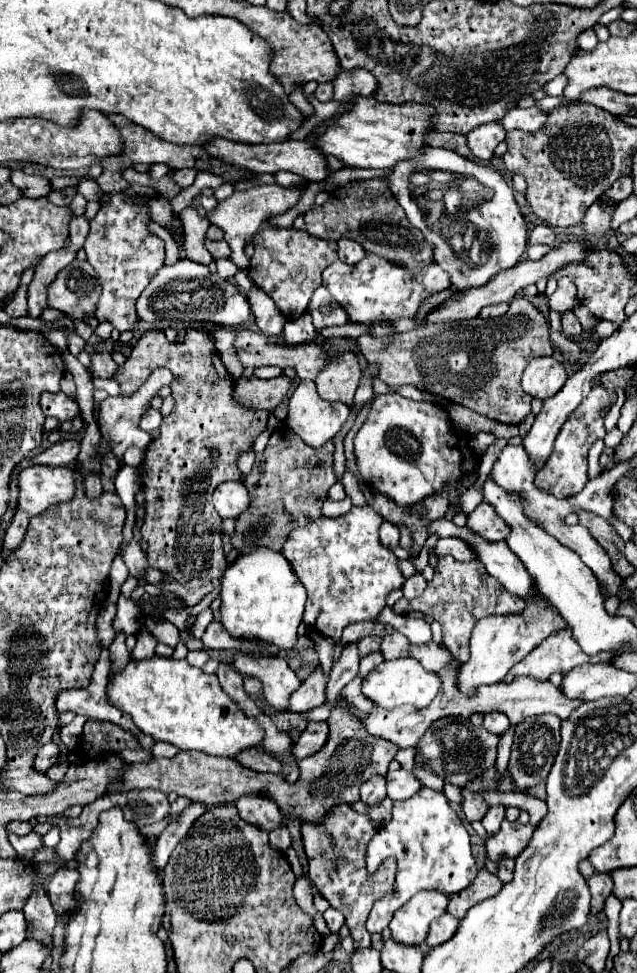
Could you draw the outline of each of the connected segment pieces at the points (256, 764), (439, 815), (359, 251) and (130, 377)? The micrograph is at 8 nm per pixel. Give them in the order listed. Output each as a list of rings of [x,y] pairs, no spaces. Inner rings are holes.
[[[257,747],[241,751],[233,761],[239,761],[239,765],[249,767],[249,769],[259,771],[259,773],[279,773],[281,771],[279,761],[273,755],[265,753],[263,749],[257,749]]]
[[[421,787],[417,795],[405,801],[395,801],[391,815],[391,821],[379,827],[377,835],[367,845],[367,867],[371,871],[375,871],[379,863],[389,855],[397,859],[395,889],[391,895],[387,895],[387,899],[381,899],[373,905],[367,919],[369,933],[383,933],[393,913],[417,891],[435,889],[445,895],[453,895],[457,891],[463,891],[478,873],[469,845],[469,833],[461,825],[459,815],[453,811],[443,793]]]
[[[341,237],[337,241],[337,245],[339,245],[339,259],[349,263],[349,265],[357,263],[365,255],[365,249],[351,237]]]
[[[189,329],[187,337],[181,345],[169,343],[163,331],[145,331],[137,345],[133,347],[131,355],[119,369],[119,375],[113,379],[121,381],[121,393],[129,395],[135,393],[137,387],[143,385],[143,379],[155,369],[167,365],[173,373],[171,383],[171,395],[175,399],[175,409],[163,417],[161,433],[159,437],[147,447],[145,461],[139,469],[141,483],[145,491],[145,521],[141,525],[141,539],[147,541],[147,553],[149,553],[149,567],[159,569],[161,573],[169,575],[175,583],[183,587],[199,587],[201,583],[211,583],[223,577],[227,569],[227,555],[223,551],[223,529],[221,529],[221,517],[213,509],[211,503],[211,491],[221,481],[241,479],[241,471],[237,469],[237,455],[241,451],[249,451],[253,439],[265,429],[267,425],[267,411],[243,411],[233,399],[231,399],[231,387],[233,379],[227,373],[225,365],[221,363],[217,349],[213,345],[213,339],[201,331]]]

